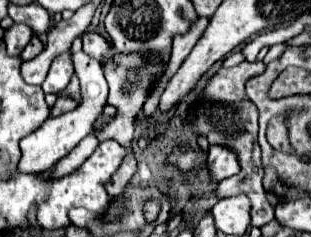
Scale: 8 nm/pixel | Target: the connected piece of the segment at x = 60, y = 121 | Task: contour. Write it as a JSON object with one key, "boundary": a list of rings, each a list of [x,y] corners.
{"boundary":[[[78,52],[78,54],[72,54],[72,64],[74,64],[76,74],[80,78],[80,94],[82,94],[82,100],[80,100],[80,104],[74,110],[70,110],[66,114],[60,114],[60,116],[54,116],[54,118],[48,118],[38,128],[38,132],[32,132],[30,136],[26,136],[20,142],[20,150],[22,150],[22,160],[18,164],[20,172],[46,172],[46,170],[50,170],[86,134],[90,134],[94,130],[94,122],[104,114],[104,106],[108,104],[106,102],[106,98],[108,98],[108,86],[106,86],[106,80],[104,80],[104,72],[100,68],[100,62],[94,60],[94,58],[90,58],[84,52]]]}

